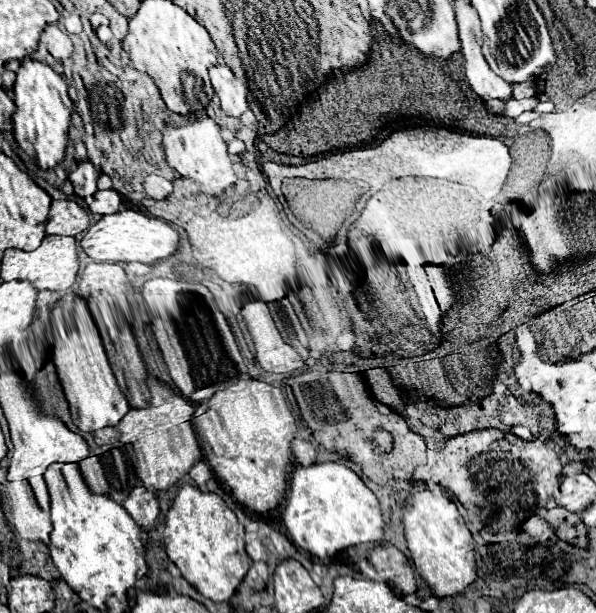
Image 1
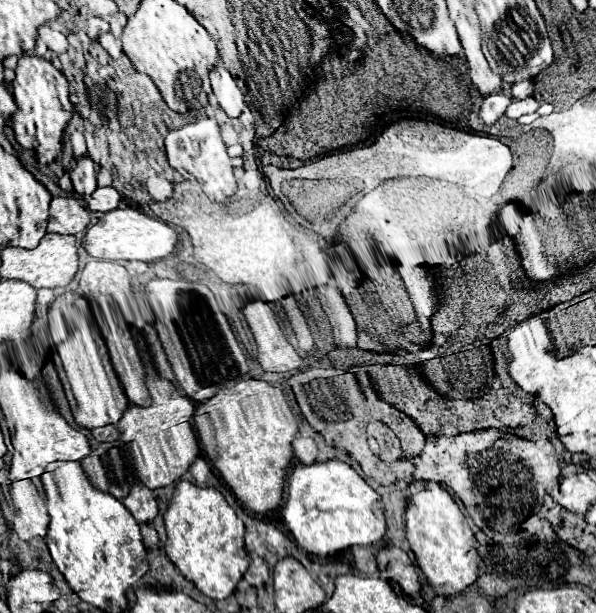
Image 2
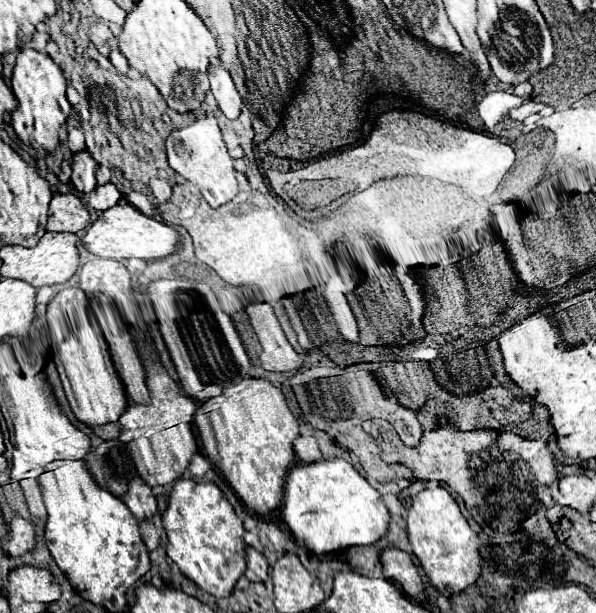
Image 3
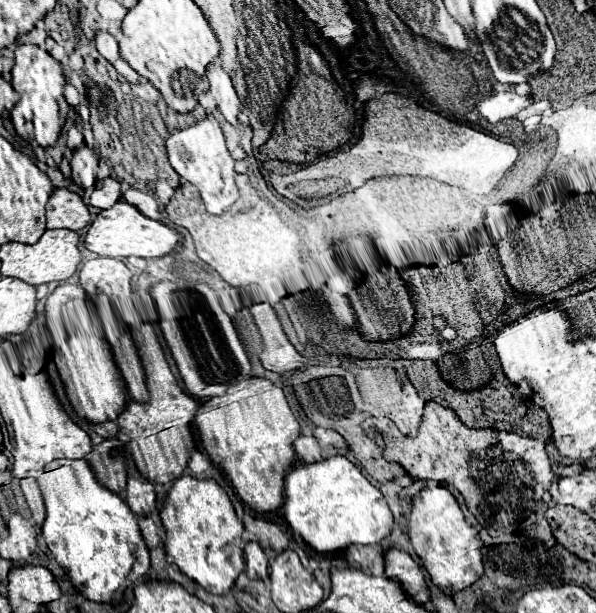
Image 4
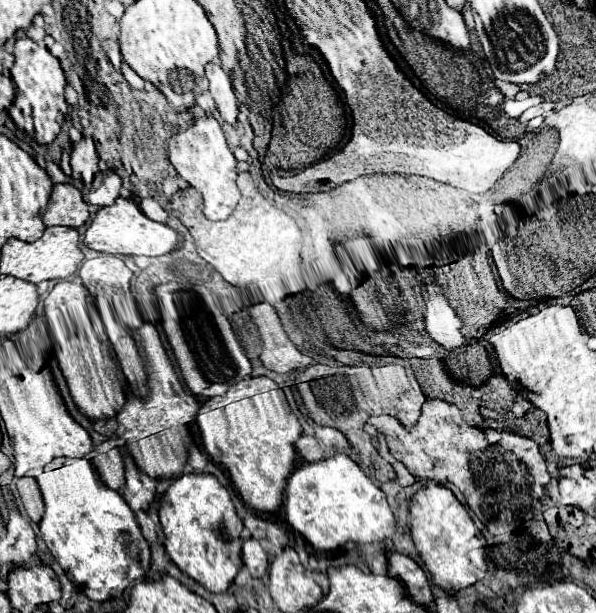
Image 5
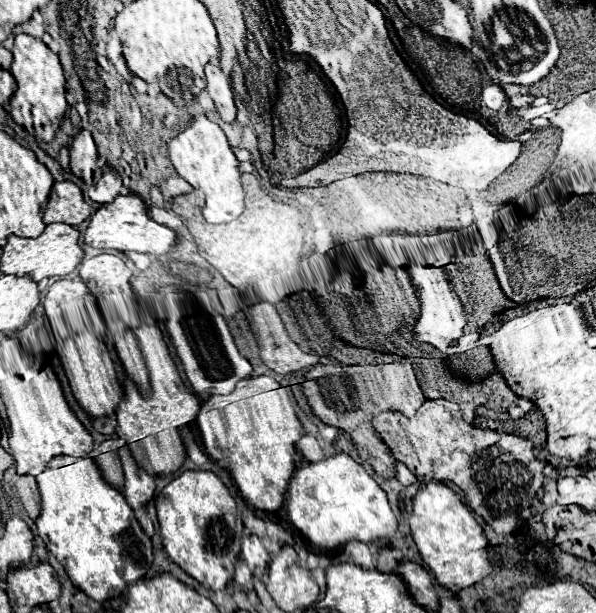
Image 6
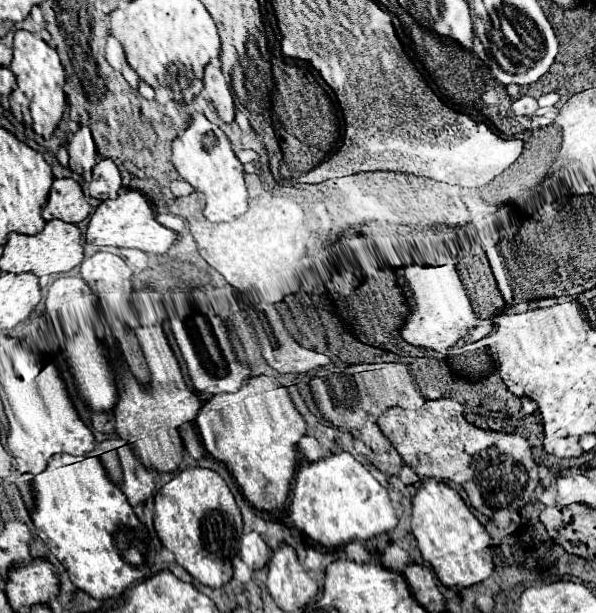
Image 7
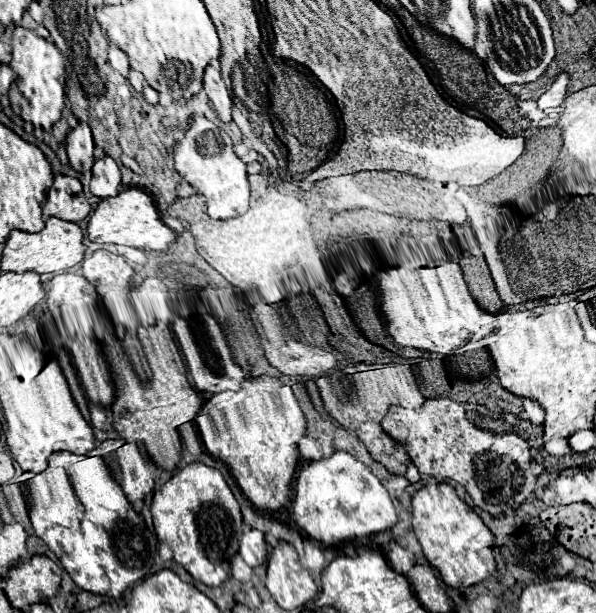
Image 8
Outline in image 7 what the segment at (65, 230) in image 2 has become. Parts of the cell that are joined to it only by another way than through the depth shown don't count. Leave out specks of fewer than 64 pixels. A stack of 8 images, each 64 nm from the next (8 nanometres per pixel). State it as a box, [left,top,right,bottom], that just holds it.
[42,178,92,224]

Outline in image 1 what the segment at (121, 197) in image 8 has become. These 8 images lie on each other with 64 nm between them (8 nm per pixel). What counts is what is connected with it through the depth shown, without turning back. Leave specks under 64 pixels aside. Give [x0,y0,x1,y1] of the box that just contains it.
[82,210,178,264]

